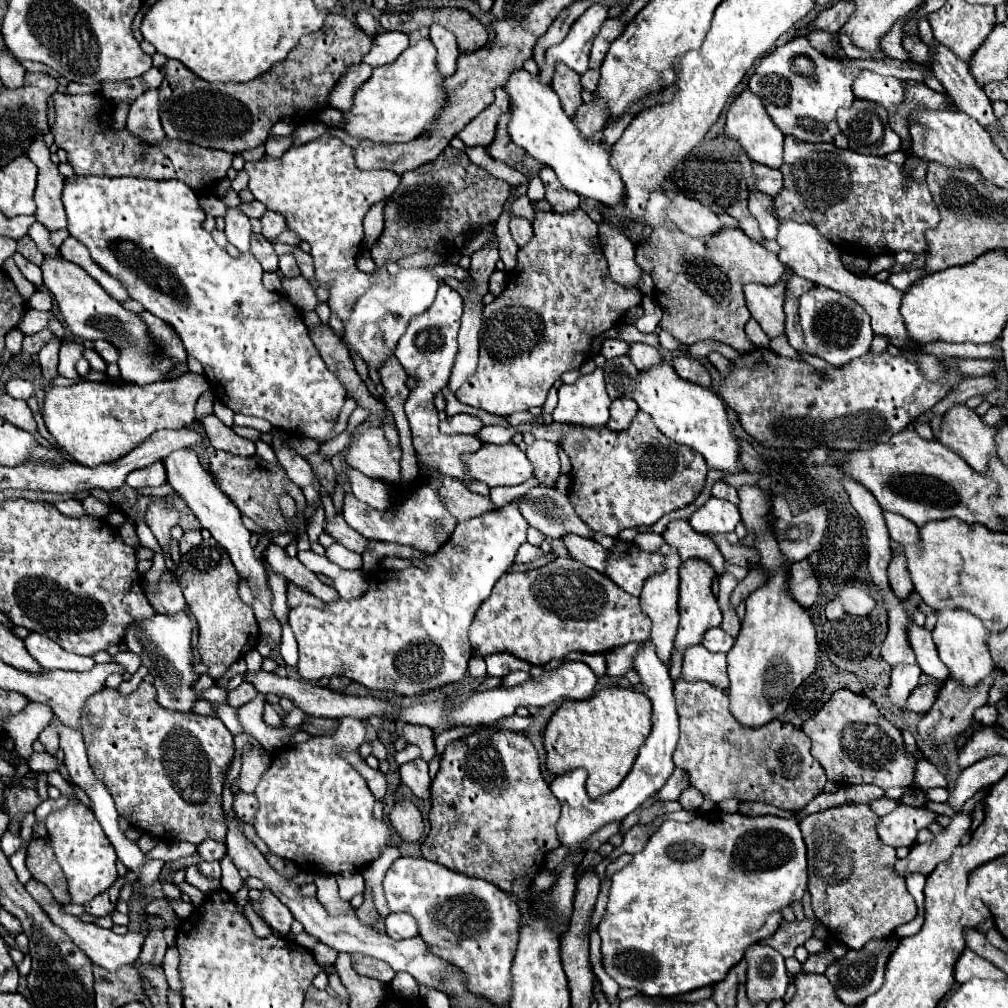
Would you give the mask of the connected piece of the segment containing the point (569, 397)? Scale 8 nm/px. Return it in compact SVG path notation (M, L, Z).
M596 368L592 374L580 376L574 384L562 384L558 388L558 406L552 416L554 422L578 424L578 426L604 426L610 398L606 394L604 374Z

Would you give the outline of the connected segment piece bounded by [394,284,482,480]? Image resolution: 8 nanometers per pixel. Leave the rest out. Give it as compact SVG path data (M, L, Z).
M442 284L438 288L436 300L432 302L430 308L426 308L426 312L422 312L420 316L414 316L404 332L404 336L398 340L396 346L396 358L400 360L400 364L404 366L406 374L412 376L416 380L416 388L410 390L408 400L404 404L408 422L410 422L410 430L412 430L412 440L414 440L414 448L416 448L416 456L422 464L428 464L428 468L438 470L446 476L464 478L464 464L460 460L460 456L464 452L476 452L482 442L476 436L464 436L464 434L454 434L454 436L446 436L438 430L438 412L434 406L434 396L448 384L450 378L450 370L454 364L454 358L458 354L458 328L460 328L460 316L462 316L462 298L456 290L452 290L450 286Z

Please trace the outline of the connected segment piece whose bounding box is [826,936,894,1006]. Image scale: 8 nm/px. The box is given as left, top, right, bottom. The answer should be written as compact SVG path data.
M888 936L886 940L870 940L860 950L850 948L842 958L838 958L826 970L828 980L836 986L836 994L844 1004L858 1006L862 1000L866 1000L870 994L874 994L882 986L882 982L884 982L884 964L892 956L892 950L890 950L892 940L894 940L894 936Z

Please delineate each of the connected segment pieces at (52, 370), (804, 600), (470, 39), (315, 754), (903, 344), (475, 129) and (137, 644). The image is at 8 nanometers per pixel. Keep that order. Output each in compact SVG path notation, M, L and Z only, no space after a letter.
M52 340L38 352L38 362L40 362L40 368L42 368L42 376L48 382L58 378L58 370L56 370L56 366L58 366L58 348L60 348L60 340Z
M808 560L792 564L788 582L790 582L792 596L794 596L796 602L800 602L800 606L808 608L816 602L816 598L820 594L820 582L818 582L818 578L816 578Z
M440 8L440 10L416 10L412 16L418 28L426 26L430 28L432 24L440 24L448 28L458 42L460 52L474 52L488 42L486 28L474 20L466 10L450 10L450 8Z
M340 720L330 734L312 736L296 746L280 748L272 756L270 768L264 772L260 784L256 786L256 798L260 802L254 828L264 840L272 854L296 862L304 870L340 874L360 870L380 856L388 846L388 828L382 820L372 816L374 796L366 786L366 780L356 772L352 764L346 762L342 750L358 750L366 738L366 726L362 720Z
M782 220L776 242L782 248L780 254L778 254L778 260L782 264L790 266L794 270L794 274L798 274L800 278L806 278L814 284L834 288L836 292L846 294L852 300L856 300L868 312L874 334L888 338L888 342L894 344L896 348L900 348L902 354L906 354L906 356L912 354L912 350L918 346L918 342L912 340L908 336L908 330L904 328L904 320L900 316L900 300L902 300L900 290L896 290L888 282L878 282L870 276L862 278L862 276L856 276L856 274L848 272L840 262L838 248L832 242L828 242L828 238L820 236L818 230L812 224L798 224L798 222L792 222L792 220Z
M496 88L494 96L496 96L496 100L488 108L484 108L472 122L468 122L464 130L458 132L458 138L466 146L484 146L486 148L494 140L498 116L508 112L508 108L510 108L508 96L502 88Z
M184 610L178 612L176 616L154 614L148 620L140 620L140 624L130 624L122 640L130 652L142 658L142 666L146 666L148 672L154 676L158 704L162 708L176 712L192 712L194 704L202 698L202 694L192 688L194 682L198 680L198 674L194 672L194 654L190 646L190 636L192 622L188 618L188 610Z

